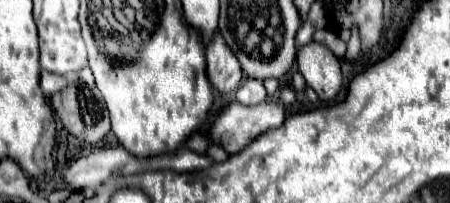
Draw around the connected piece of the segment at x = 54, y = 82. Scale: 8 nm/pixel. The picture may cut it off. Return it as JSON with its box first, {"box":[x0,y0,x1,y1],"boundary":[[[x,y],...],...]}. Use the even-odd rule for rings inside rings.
{"box":[40,71,68,95],"boundary":[[[42,71],[42,79],[40,79],[40,87],[46,95],[54,95],[58,91],[62,91],[68,85],[68,77],[60,77],[60,75],[52,75]]]}

